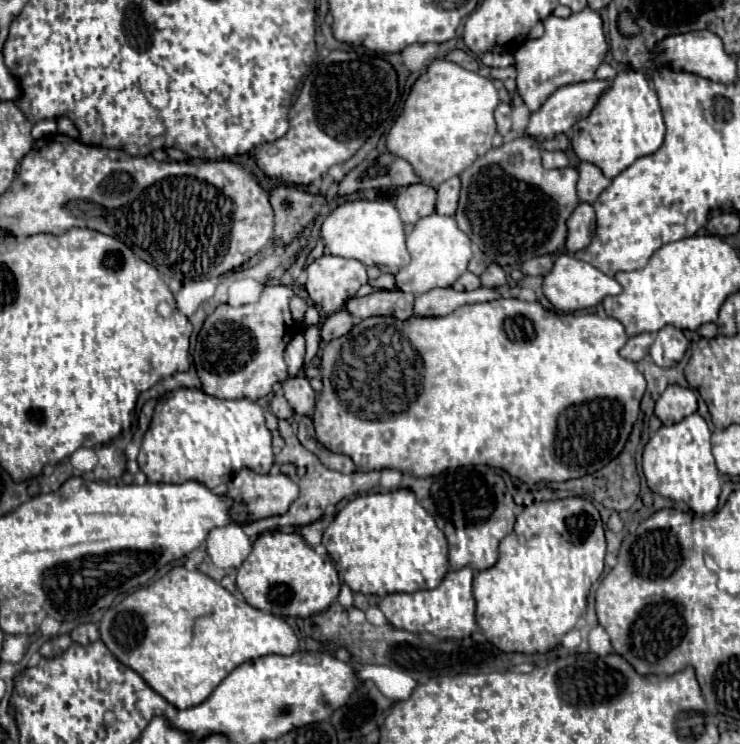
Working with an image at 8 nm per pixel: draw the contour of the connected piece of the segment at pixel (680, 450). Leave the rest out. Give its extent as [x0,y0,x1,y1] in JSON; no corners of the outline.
[642,413,720,515]

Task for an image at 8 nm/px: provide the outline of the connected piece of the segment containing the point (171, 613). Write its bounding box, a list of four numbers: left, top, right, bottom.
[100,567,300,709]

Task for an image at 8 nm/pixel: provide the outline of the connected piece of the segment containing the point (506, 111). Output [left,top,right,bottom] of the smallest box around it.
[494,103,510,135]

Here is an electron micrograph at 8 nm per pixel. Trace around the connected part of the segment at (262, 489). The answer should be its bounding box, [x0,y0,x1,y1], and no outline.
[224,469,298,525]

